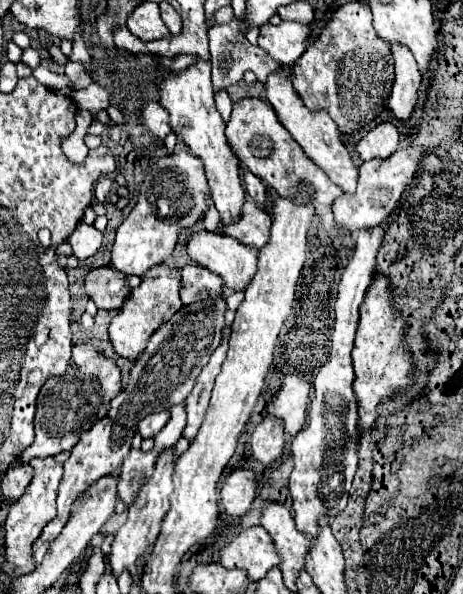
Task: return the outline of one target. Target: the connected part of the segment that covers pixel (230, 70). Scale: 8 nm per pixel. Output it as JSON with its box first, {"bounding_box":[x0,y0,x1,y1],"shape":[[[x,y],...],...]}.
{"bounding_box":[209,18,283,90],"shape":[[[233,18],[229,24],[213,26],[209,28],[209,42],[211,42],[211,68],[213,68],[213,90],[227,90],[229,86],[237,84],[247,70],[253,70],[257,74],[257,80],[265,84],[267,76],[275,70],[279,70],[283,64],[277,64],[269,54],[265,54],[263,48],[249,44],[245,36],[241,36],[241,22]]]}

